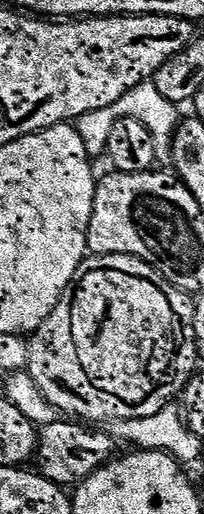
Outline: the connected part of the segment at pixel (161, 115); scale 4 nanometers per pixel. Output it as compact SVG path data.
M144 81L138 86L131 88L119 100L111 103L98 111L88 111L74 122L76 133L82 138L83 145L86 146L87 154L90 158L103 157L107 153L109 142L109 130L113 123L122 118L134 118L146 126L154 140L154 148L157 161L166 162L171 159L172 138L176 132L176 127L180 121L179 109L171 104L168 99L159 94L157 86L153 81Z

